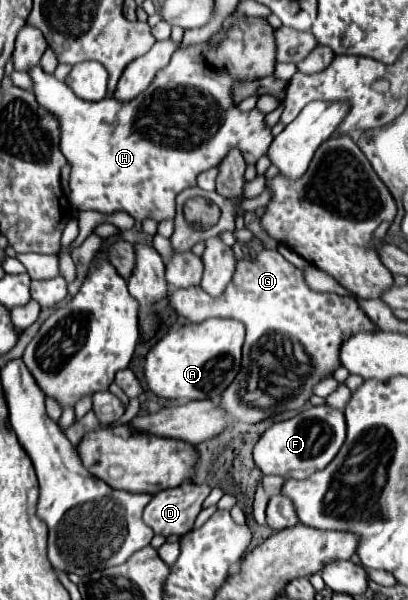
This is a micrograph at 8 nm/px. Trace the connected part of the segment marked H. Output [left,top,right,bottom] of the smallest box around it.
[25,18,275,222]

